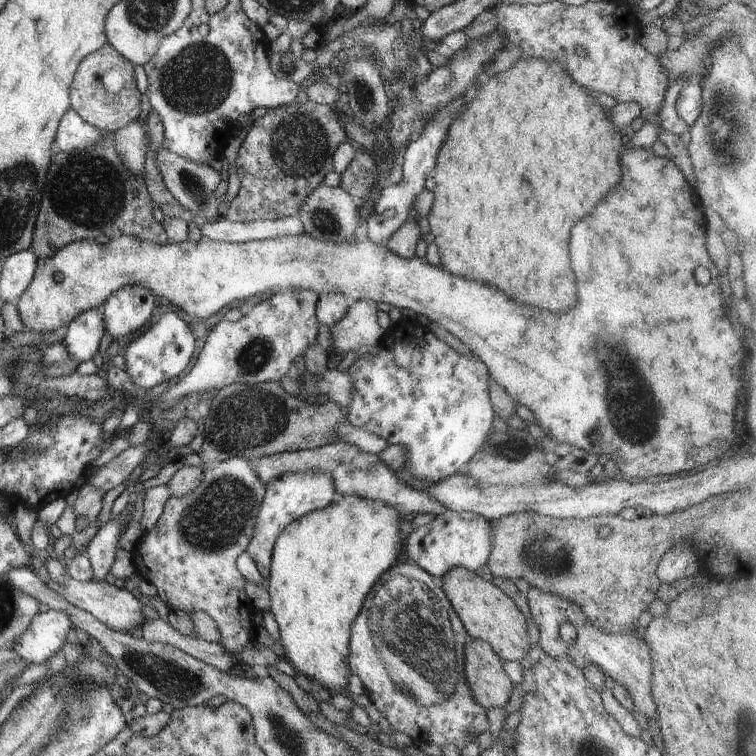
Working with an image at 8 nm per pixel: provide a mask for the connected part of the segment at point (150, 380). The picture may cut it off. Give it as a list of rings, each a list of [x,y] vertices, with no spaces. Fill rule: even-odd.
[[[164,312],[160,320],[151,326],[150,330],[137,340],[132,340],[124,348],[125,370],[130,381],[140,389],[155,388],[158,384],[170,380],[190,364],[190,358],[194,354],[195,339],[193,330],[177,312]]]

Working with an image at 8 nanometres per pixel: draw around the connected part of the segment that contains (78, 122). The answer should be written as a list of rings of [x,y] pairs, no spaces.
[[[72,108],[60,120],[54,143],[54,154],[69,154],[95,146],[104,140],[104,132],[85,122]]]

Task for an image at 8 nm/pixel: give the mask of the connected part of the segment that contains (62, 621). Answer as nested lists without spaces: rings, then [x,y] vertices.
[[[65,611],[39,612],[12,649],[28,663],[44,664],[63,648],[72,625]]]

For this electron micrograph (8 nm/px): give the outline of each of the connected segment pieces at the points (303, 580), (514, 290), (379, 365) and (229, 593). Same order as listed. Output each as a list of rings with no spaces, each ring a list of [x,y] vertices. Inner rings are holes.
[[[349,495],[345,497],[342,502],[337,504],[331,503],[323,510],[310,512],[307,516],[292,522],[289,526],[286,526],[285,530],[282,530],[280,537],[276,540],[271,561],[271,574],[265,586],[270,593],[270,604],[272,605],[271,612],[279,627],[279,638],[281,642],[278,648],[283,658],[290,663],[290,666],[292,666],[296,672],[306,676],[311,682],[314,682],[323,689],[328,689],[328,691],[336,690],[339,693],[343,693],[347,690],[348,677],[352,674],[349,666],[351,627],[356,621],[356,618],[360,615],[364,600],[368,592],[372,590],[372,586],[376,584],[378,578],[380,578],[382,574],[385,574],[391,567],[397,564],[397,557],[400,552],[399,549],[404,542],[404,539],[399,536],[400,519],[402,519],[402,517],[396,510],[393,510],[390,506],[382,502],[370,501],[369,499]]]
[[[523,56],[508,70],[496,73],[492,78],[484,79],[482,86],[475,88],[471,94],[470,102],[465,107],[467,109],[450,126],[448,137],[441,147],[433,171],[432,178],[436,181],[436,188],[433,190],[435,200],[433,208],[426,217],[430,223],[430,231],[436,237],[434,244],[439,249],[440,268],[451,275],[462,276],[468,280],[476,280],[476,282],[500,288],[508,298],[512,298],[518,304],[528,304],[534,308],[566,314],[578,302],[576,278],[570,270],[570,256],[568,256],[570,230],[580,218],[588,216],[594,210],[598,200],[602,200],[612,188],[620,184],[622,180],[620,152],[624,150],[620,131],[610,124],[610,120],[604,114],[604,108],[590,94],[586,94],[578,84],[574,84],[572,78],[568,78],[568,74],[558,62],[547,62],[540,58]],[[522,186],[528,186],[528,192],[532,194],[524,196]]]
[[[410,320],[386,329],[379,346],[381,350],[377,356],[368,353],[349,369],[355,388],[346,420],[389,444],[404,446],[410,454],[409,474],[414,481],[439,484],[459,473],[492,431],[494,410],[488,393],[488,370],[476,356],[460,355],[428,328]]]
[[[233,457],[216,468],[204,468],[202,481],[193,492],[183,496],[172,495],[166,502],[156,525],[139,538],[134,554],[139,564],[138,574],[158,589],[157,596],[168,609],[188,614],[196,610],[206,612],[217,623],[221,633],[219,646],[234,657],[255,641],[256,628],[251,618],[254,607],[245,594],[246,580],[238,571],[237,559],[248,549],[254,537],[266,490],[266,484],[261,482],[246,459]]]

